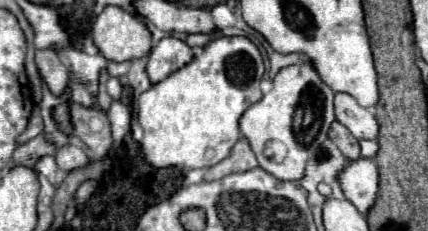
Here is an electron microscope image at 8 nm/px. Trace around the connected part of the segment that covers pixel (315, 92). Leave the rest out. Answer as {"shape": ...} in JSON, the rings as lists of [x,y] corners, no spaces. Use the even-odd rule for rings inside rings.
{"shape":[[[308,61],[282,69],[274,79],[274,89],[266,93],[258,103],[248,107],[244,115],[240,117],[240,133],[250,143],[258,159],[258,165],[270,175],[274,175],[276,179],[292,181],[292,183],[300,181],[304,177],[306,163],[316,155],[320,145],[328,139],[328,129],[330,129],[330,123],[334,121],[332,99],[334,99],[334,91],[318,77],[318,73],[314,73]]]}

